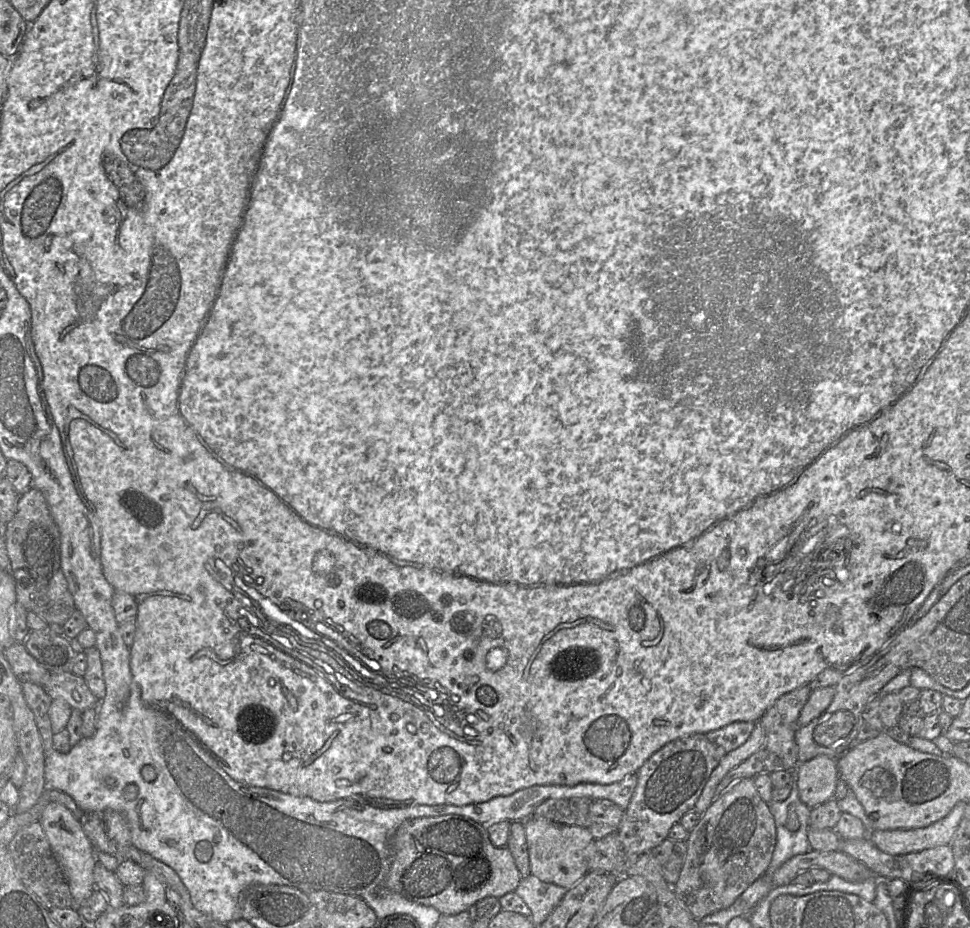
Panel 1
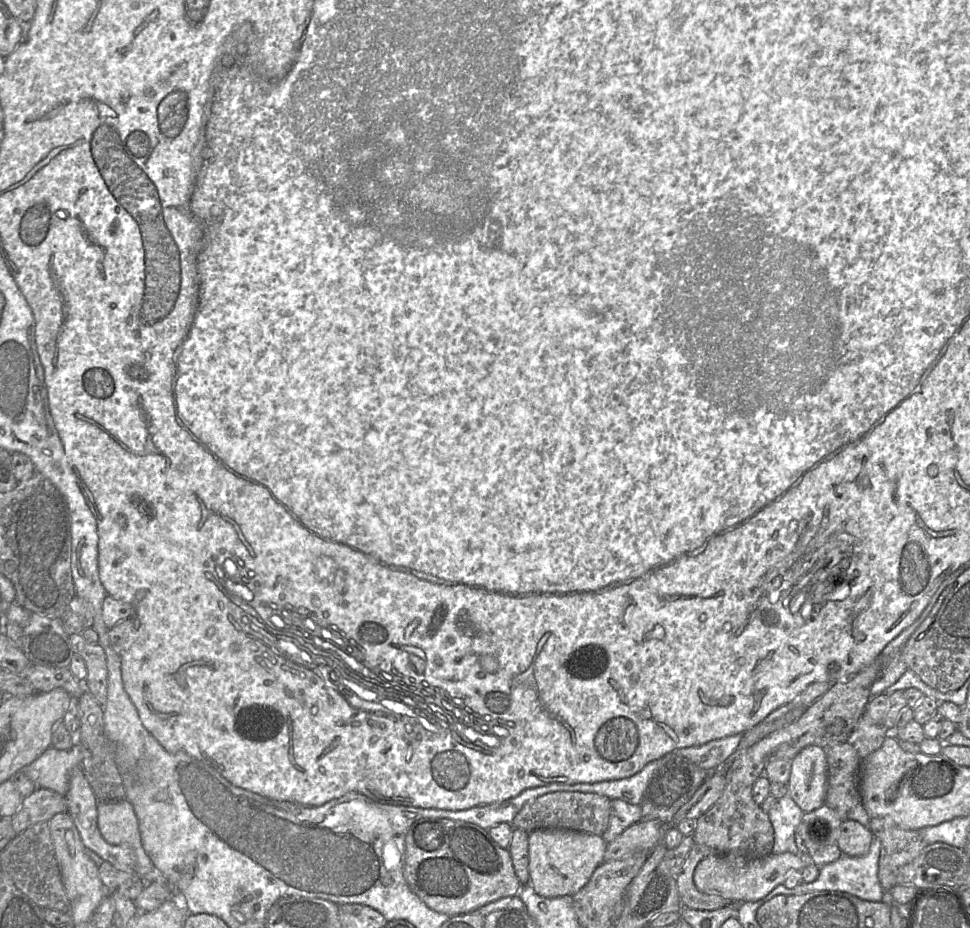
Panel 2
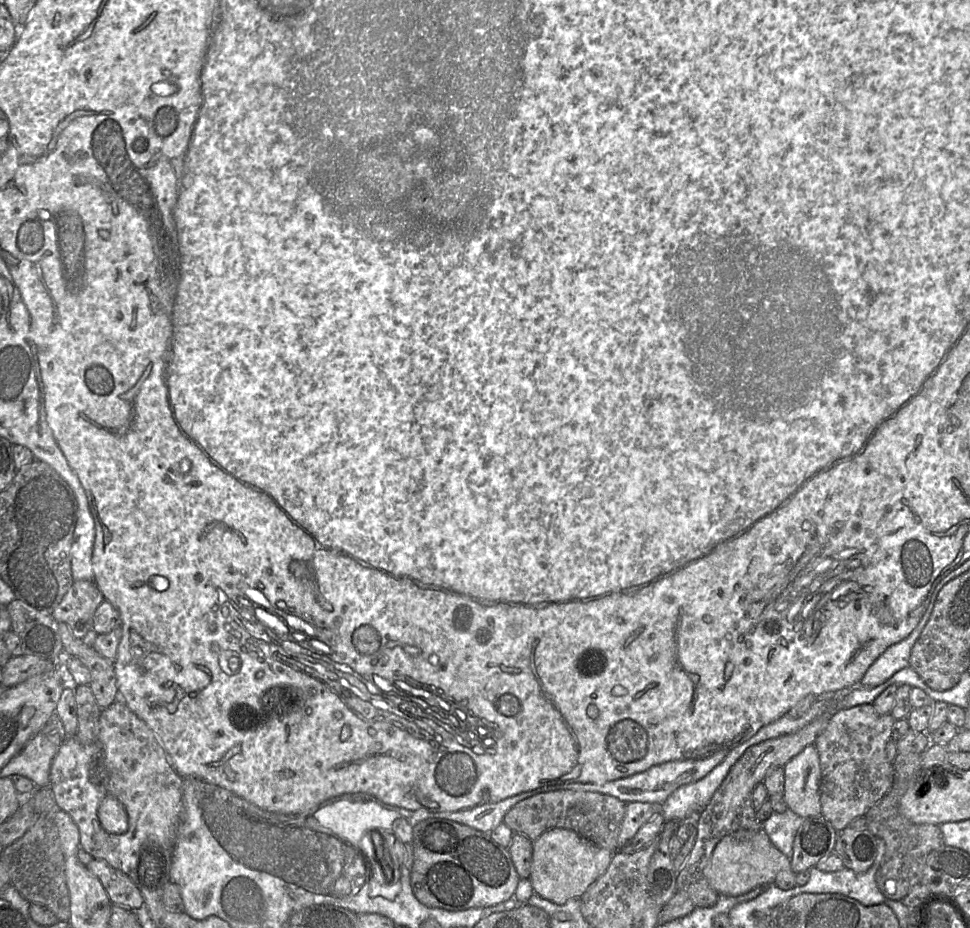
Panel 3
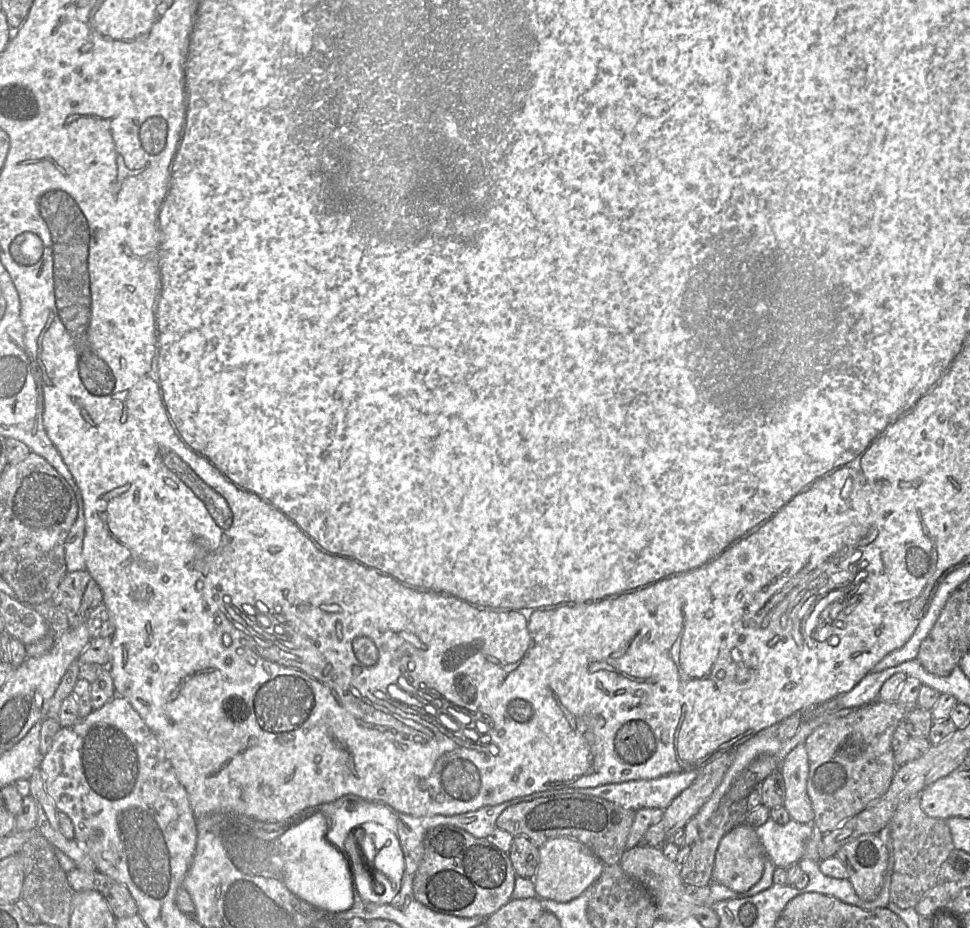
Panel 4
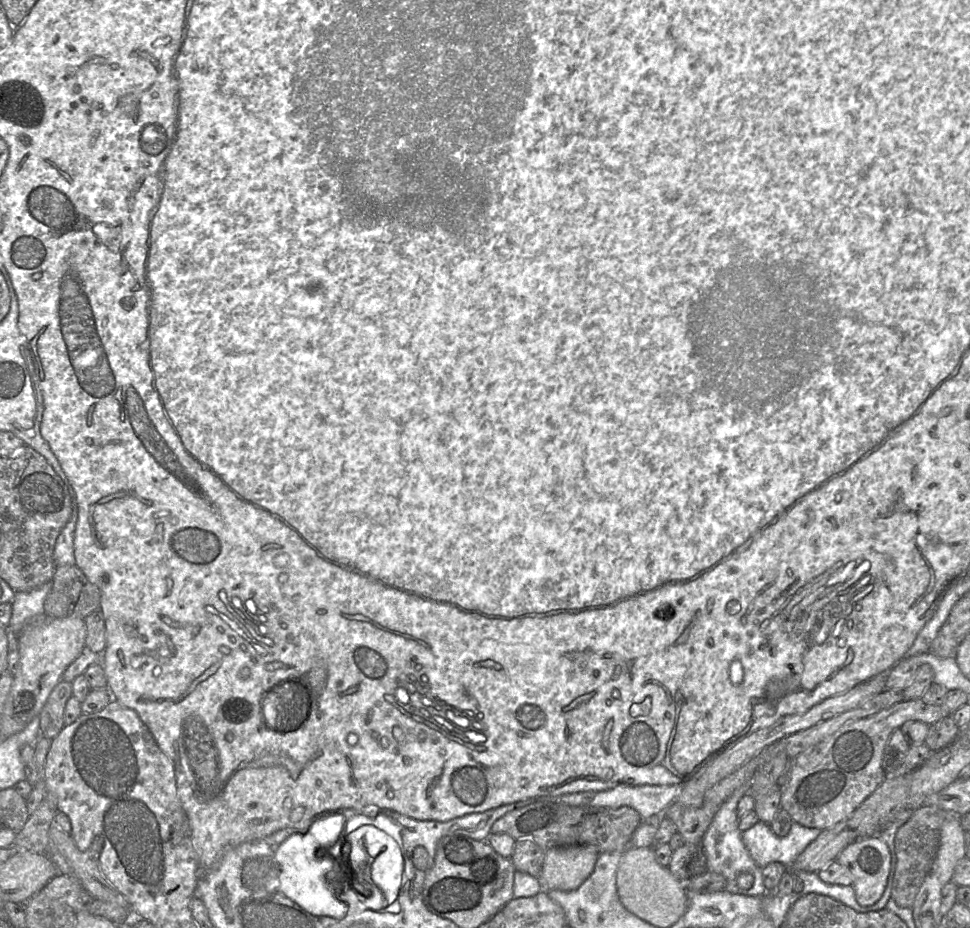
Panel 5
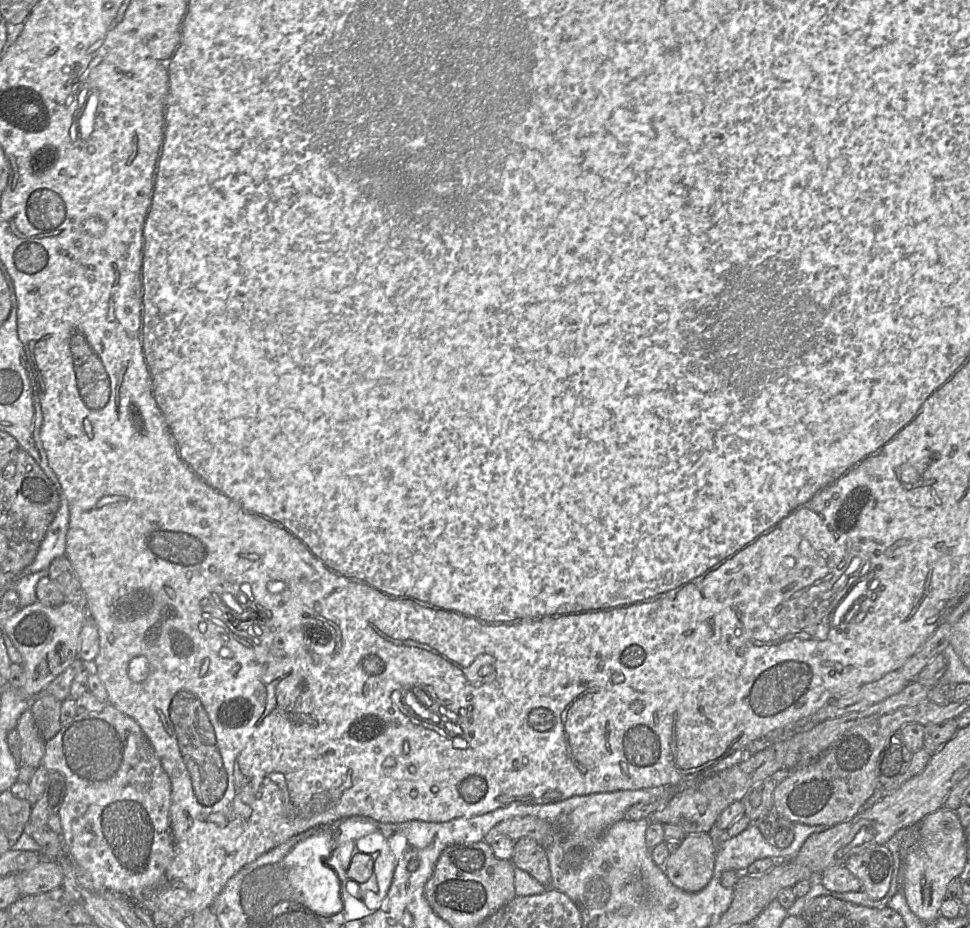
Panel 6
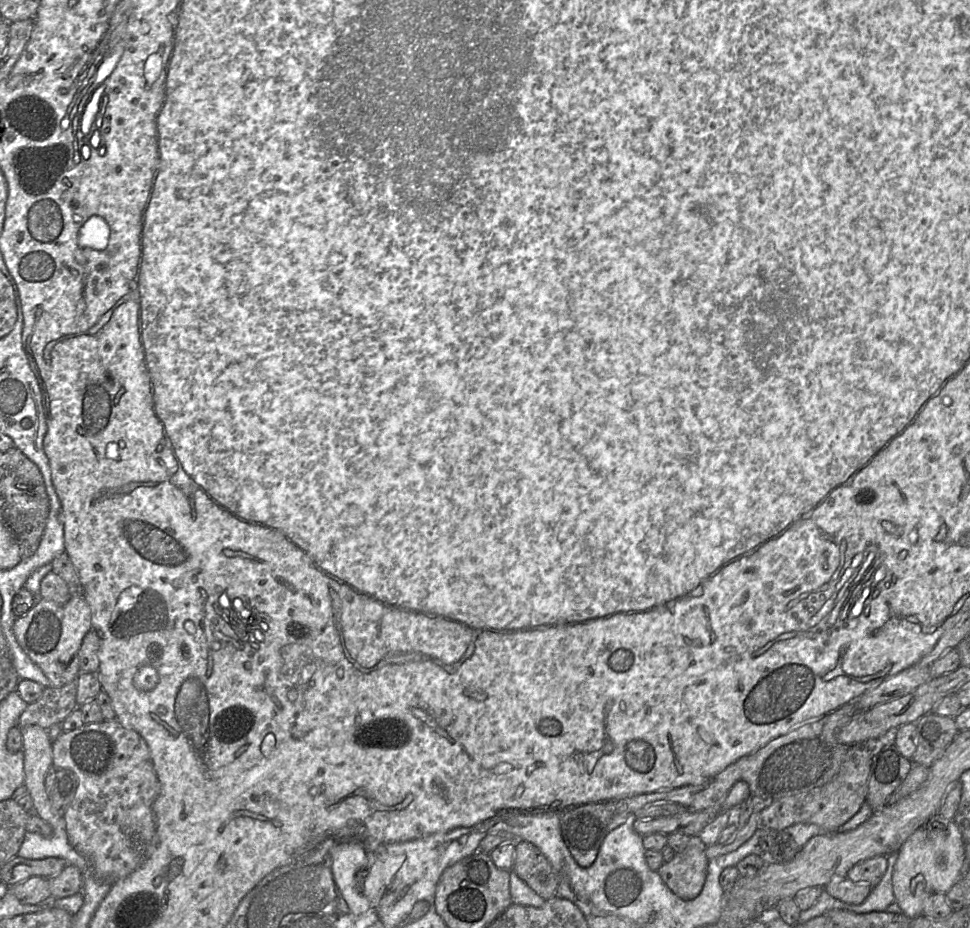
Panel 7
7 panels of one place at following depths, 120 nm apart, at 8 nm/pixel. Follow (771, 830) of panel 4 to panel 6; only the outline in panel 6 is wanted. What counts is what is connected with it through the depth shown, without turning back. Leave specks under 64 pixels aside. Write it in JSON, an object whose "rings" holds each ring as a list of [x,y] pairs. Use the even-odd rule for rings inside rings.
{"rings":[[[755,823],[750,824],[737,836],[726,838],[715,854],[716,872],[733,870],[743,873],[756,860],[771,858],[776,862],[793,860],[806,839],[815,833],[824,831],[823,825],[805,825],[794,823],[794,839],[787,848],[778,848],[772,841],[766,840]]]}

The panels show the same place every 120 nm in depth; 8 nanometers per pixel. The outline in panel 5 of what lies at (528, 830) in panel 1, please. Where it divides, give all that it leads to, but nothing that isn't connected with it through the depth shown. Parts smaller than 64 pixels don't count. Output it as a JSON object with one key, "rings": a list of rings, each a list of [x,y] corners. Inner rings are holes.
{"rings":[[[594,845],[559,846],[545,851],[540,876],[542,890],[577,889],[593,872],[600,851]]]}

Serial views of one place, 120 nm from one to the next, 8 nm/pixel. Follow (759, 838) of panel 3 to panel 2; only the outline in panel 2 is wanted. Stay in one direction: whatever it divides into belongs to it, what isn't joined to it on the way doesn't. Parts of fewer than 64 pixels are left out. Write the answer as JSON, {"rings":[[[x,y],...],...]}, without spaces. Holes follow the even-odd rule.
{"rings":[[[790,852],[771,853],[756,859],[747,859],[739,855],[711,854],[698,863],[693,880],[701,892],[717,894],[731,902],[754,902],[783,884],[791,871],[802,871],[809,862],[805,857]]]}

